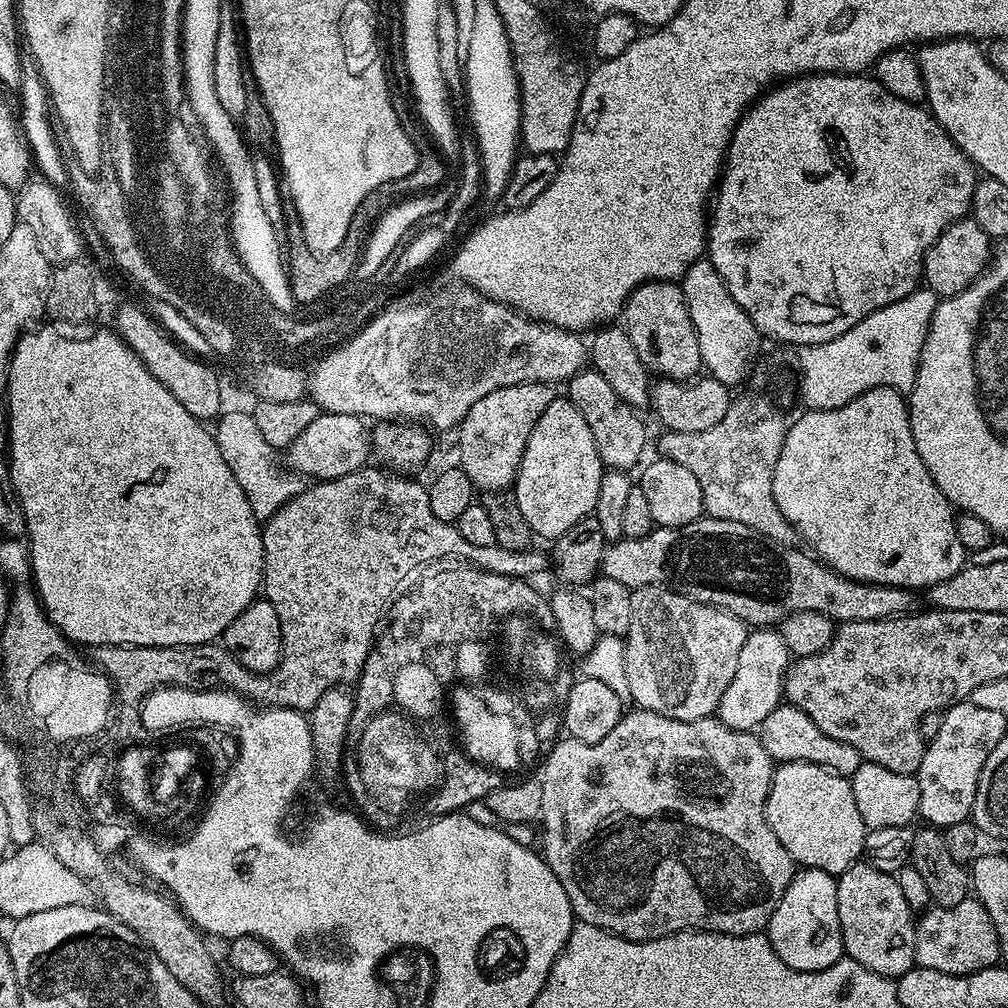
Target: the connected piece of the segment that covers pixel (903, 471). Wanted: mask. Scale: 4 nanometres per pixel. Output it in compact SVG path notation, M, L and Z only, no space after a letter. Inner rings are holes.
M871 388L861 396L855 396L853 400L846 402L846 406L838 406L834 410L808 410L803 414L805 416L800 416L788 424L782 454L778 454L778 466L774 466L774 502L778 502L778 510L782 510L786 522L790 522L797 537L809 544L807 547L814 553L815 559L840 576L861 580L863 584L885 584L891 588L913 590L927 590L938 582L946 582L965 567L966 553L962 542L958 542L954 509L942 494L942 490L938 490L934 478L930 478L930 470L926 470L926 462L922 462L918 446L914 446L908 405L901 393L892 388Z

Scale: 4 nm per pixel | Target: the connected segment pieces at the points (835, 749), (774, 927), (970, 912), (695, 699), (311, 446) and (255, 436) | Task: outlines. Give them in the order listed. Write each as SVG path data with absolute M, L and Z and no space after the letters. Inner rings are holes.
M781 702L760 723L758 735L762 746L766 746L766 754L774 762L789 764L790 762L810 762L823 768L831 768L840 776L852 777L862 763L858 750L854 746L846 746L846 742L838 742L838 738L830 738L830 734L822 734L818 726L814 726L814 720L808 714L802 714L787 702Z
M804 868L793 875L766 929L772 949L786 966L799 972L821 972L845 955L842 926L838 922L836 882L837 877L817 868Z
M975 898L963 900L958 902L958 906L950 906L949 908L929 907L915 921L915 926L914 958L917 968L929 968L930 970L938 970L942 974L965 976L966 974L974 974L978 970L995 968L1001 963L998 930L994 930L994 922L990 918L990 914L984 909L984 905Z
M651 584L650 586L633 588L632 597L630 598L630 610L634 610L634 618L630 618L630 630L626 637L624 653L626 654L627 685L630 686L630 694L632 695L631 703L637 709L662 714L671 720L703 720L711 717L722 702L722 694L726 694L726 686L730 686L730 678L734 678L734 670L738 670L738 654L748 637L749 625L726 610L716 608L713 604L703 604L697 600L692 600L675 587L663 584Z
M321 411L320 416L314 418L314 422L310 422L310 426L306 426L306 430L302 430L302 434L298 434L298 438L294 438L292 445L287 448L286 456L289 460L287 463L301 477L313 476L311 479L316 482L342 478L342 474L350 474L354 470L365 467L369 463L370 428L367 428L364 424L367 423L354 414L334 414L333 412Z
M253 413L221 415L215 421L214 435L218 450L222 450L222 458L226 458L226 466L234 470L234 478L238 478L238 486L242 486L250 502L250 510L254 510L257 520L267 522L282 505L304 491L305 481L295 471L287 467L280 468L279 462L276 461L277 449L272 448L266 438L262 438Z

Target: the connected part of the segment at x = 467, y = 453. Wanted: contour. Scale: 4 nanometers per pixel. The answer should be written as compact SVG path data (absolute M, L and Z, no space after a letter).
M519 384L494 390L470 406L458 426L458 467L464 471L466 478L470 478L476 489L484 494L503 493L515 485L526 442L530 442L530 430L534 430L538 418L546 414L546 406L550 406L557 396L557 389L550 384Z

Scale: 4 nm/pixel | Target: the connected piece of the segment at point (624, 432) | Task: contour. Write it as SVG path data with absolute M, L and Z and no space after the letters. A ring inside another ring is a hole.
M595 370L582 371L568 381L566 391L567 399L578 406L582 418L586 418L586 426L590 426L590 434L594 434L594 446L598 446L598 458L605 469L632 470L636 463L639 465L645 459L644 447L647 444L649 447L650 436L648 440L648 432L640 421L641 413L614 394L602 374Z

